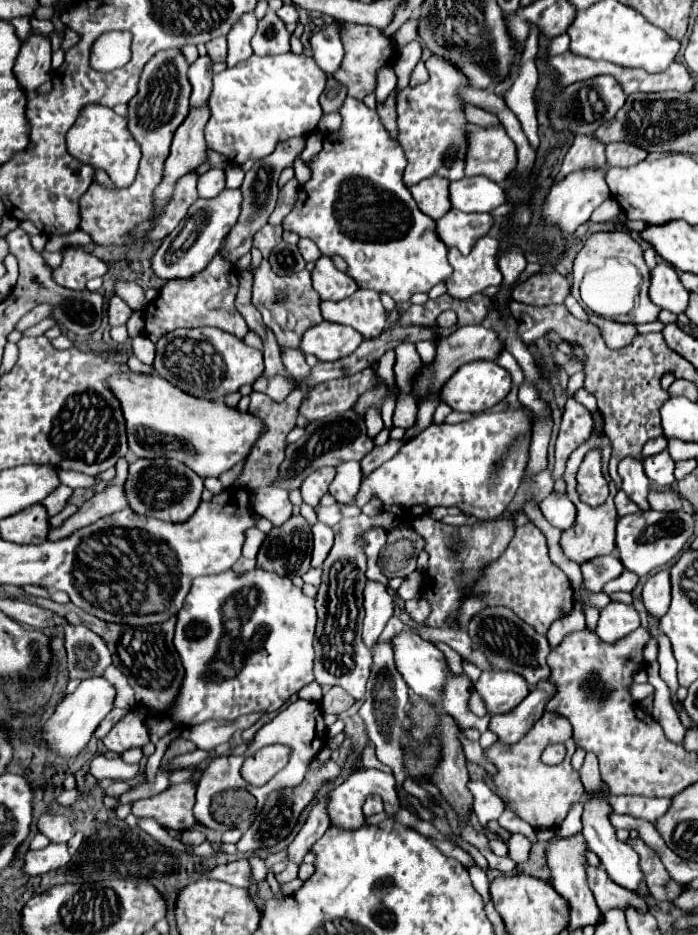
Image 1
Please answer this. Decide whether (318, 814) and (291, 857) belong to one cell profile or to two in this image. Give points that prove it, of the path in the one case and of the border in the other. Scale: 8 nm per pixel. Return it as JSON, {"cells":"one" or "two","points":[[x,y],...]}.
{"cells":"one","points":[[305,835]]}

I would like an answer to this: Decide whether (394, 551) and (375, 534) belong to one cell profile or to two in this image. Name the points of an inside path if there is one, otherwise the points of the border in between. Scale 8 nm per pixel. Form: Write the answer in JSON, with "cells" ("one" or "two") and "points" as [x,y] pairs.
{"cells":"two","points":[[387,532],[386,546],[381,550],[378,559],[378,565],[380,566],[380,569],[382,569],[382,571],[384,572],[384,575],[391,579]]}

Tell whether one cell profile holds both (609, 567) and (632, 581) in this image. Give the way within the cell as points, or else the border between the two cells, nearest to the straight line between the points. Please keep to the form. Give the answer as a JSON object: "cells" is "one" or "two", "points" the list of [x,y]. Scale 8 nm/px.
{"cells":"two","points":[[603,592],[606,583],[619,577],[625,568]]}

